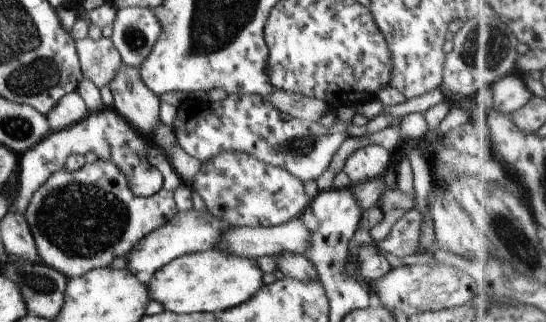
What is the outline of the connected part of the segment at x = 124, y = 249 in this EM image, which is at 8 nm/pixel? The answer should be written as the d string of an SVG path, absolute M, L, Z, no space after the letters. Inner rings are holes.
M146 142L143 152L147 163L157 168L164 178L162 188L152 196L134 194L125 173L110 160L101 158L94 163L85 163L80 170L72 172L64 167L50 175L50 178L32 195L28 207L22 213L34 239L40 262L63 274L70 281L94 269L109 267L116 257L128 256L144 237L175 217L178 210L173 197L174 189L183 182L174 172L164 150Z

